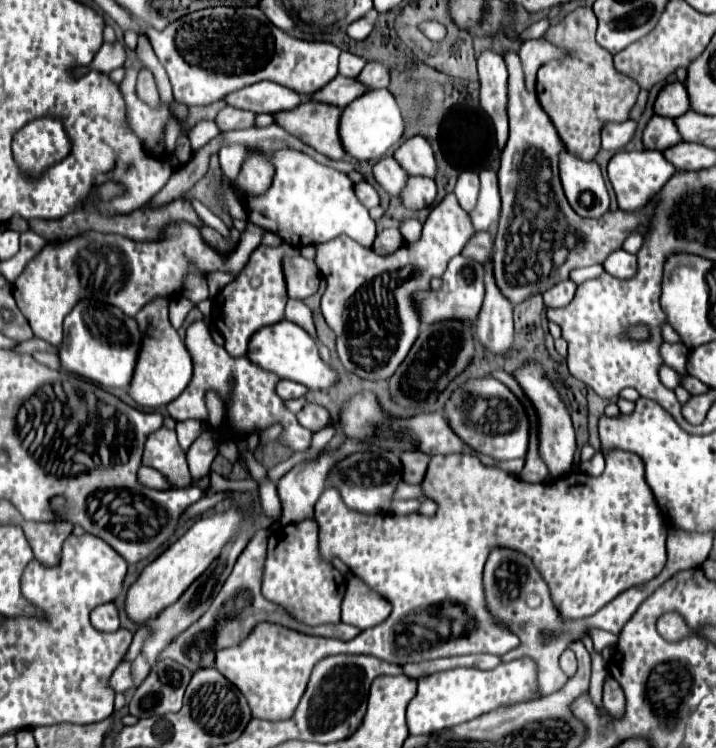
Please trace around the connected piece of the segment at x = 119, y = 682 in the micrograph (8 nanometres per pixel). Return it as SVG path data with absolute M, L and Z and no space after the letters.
M123 661L115 673L111 675L111 687L117 693L129 693L133 689L133 673L131 673L131 663Z

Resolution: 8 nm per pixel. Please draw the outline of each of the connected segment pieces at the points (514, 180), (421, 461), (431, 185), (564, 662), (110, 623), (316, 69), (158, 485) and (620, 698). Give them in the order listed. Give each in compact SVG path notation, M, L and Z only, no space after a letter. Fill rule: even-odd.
M507 53L505 63L509 69L509 141L501 153L499 165L501 217L495 235L493 267L499 289L517 305L527 297L569 279L571 269L595 263L601 265L609 253L621 249L631 233L647 233L653 203L647 203L637 211L609 211L599 219L579 217L567 203L559 181L557 157L559 149L563 149L563 141L539 105L537 95L525 89L519 55Z
M405 451L401 453L401 459L403 459L403 481L411 485L419 485L425 477L431 457L421 451Z
M407 177L407 185L403 187L403 193L399 195L403 207L411 211L419 211L423 207L429 207L435 201L437 187L435 181L429 177Z
M565 649L563 651L563 655L561 655L561 669L567 673L567 677L573 677L575 675L577 659L575 659L575 653L571 649Z
M105 603L105 605L99 605L91 611L91 625L95 629L101 629L101 631L117 631L119 629L119 613L115 609L113 603Z
M211 7L173 21L165 31L145 27L157 59L165 67L173 95L183 105L209 105L227 93L259 81L273 81L303 97L337 75L339 49L325 41L305 41L283 33L259 7Z
M141 467L137 477L139 477L139 483L145 483L147 487L155 487L155 489L169 489L171 487L167 483L167 479L163 475L159 475L159 471L155 471L151 467Z
M605 677L605 683L603 683L603 705L613 715L621 715L623 713L625 695L623 695L619 683L613 677Z

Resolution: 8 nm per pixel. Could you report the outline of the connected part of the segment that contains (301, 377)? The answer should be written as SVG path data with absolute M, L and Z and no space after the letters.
M283 319L279 325L263 327L259 333L255 333L255 337L251 339L251 345L247 349L247 359L251 363L259 365L261 369L275 373L281 379L297 381L301 385L307 385L309 389L327 389L337 383L335 371L327 363L321 361L315 339L305 329L301 329L299 325L295 325L287 319Z

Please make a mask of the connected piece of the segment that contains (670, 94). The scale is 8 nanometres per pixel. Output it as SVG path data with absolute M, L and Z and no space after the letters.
M683 83L665 85L655 99L653 111L655 111L655 115L663 115L663 117L671 117L671 119L689 111L689 97L687 97L685 85Z

